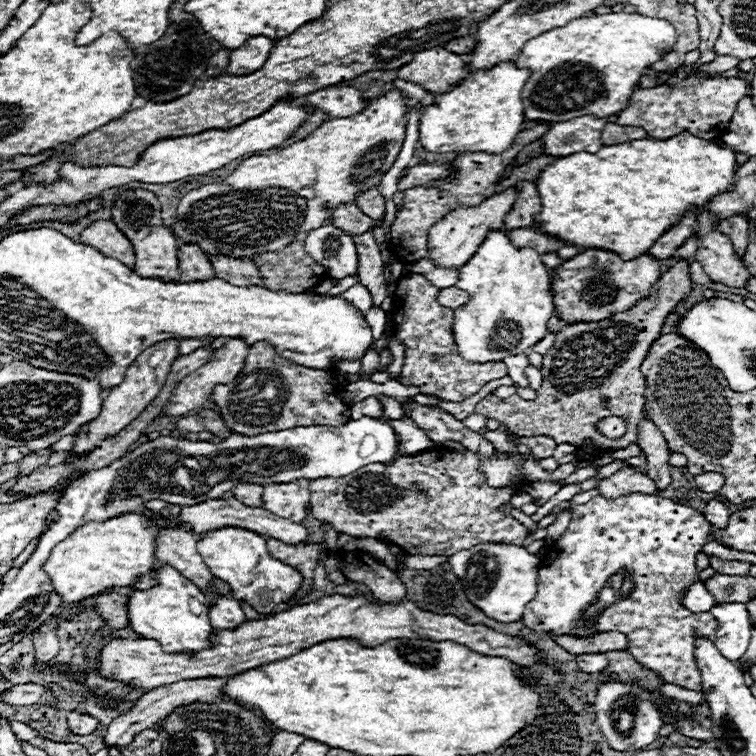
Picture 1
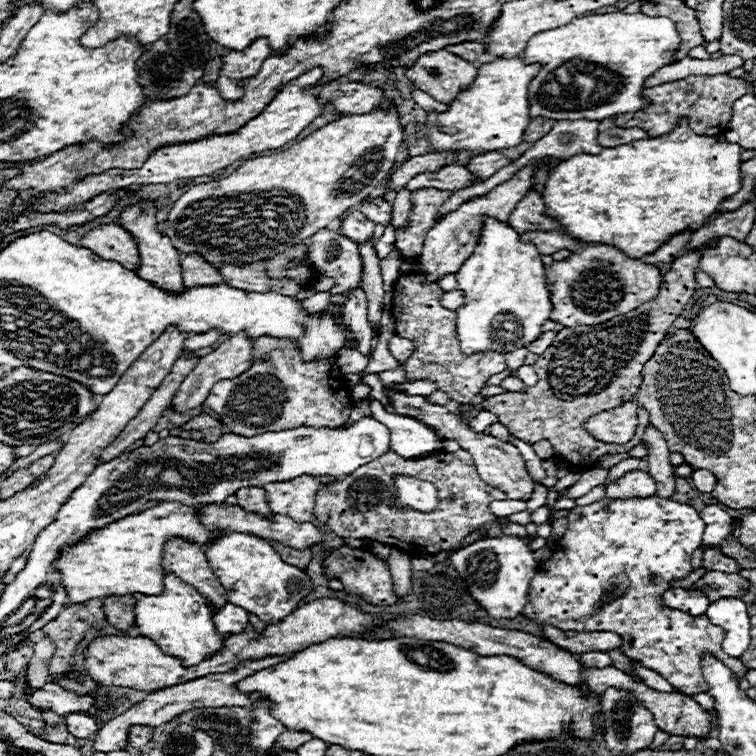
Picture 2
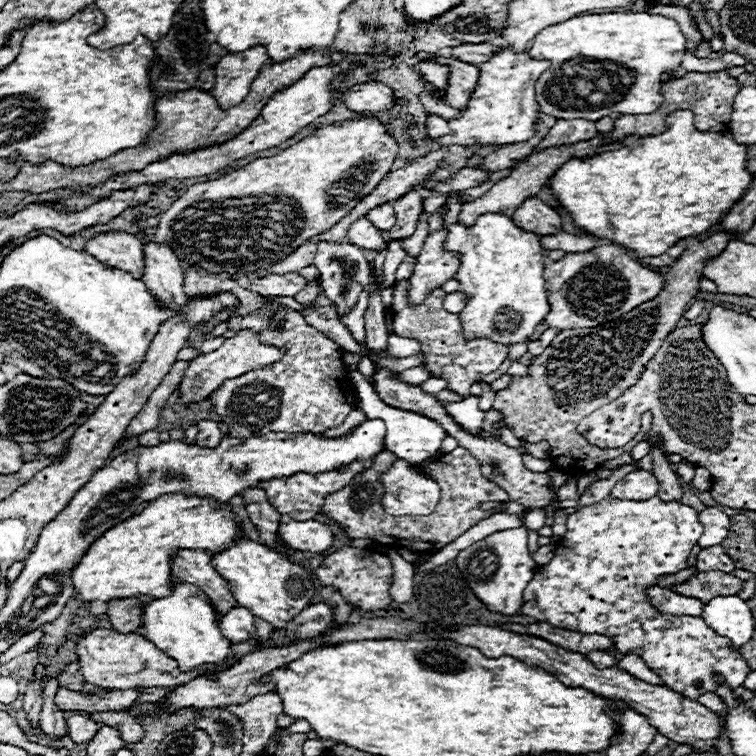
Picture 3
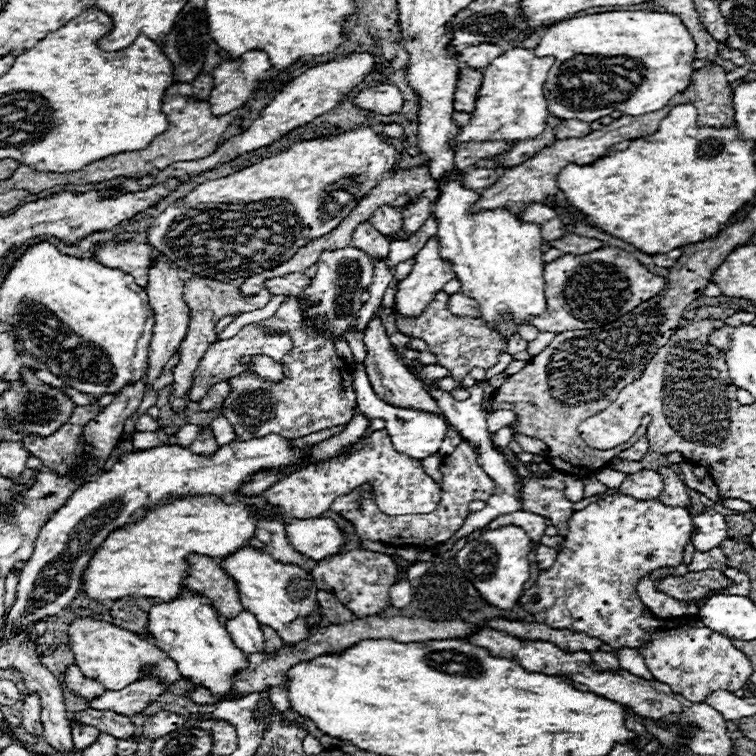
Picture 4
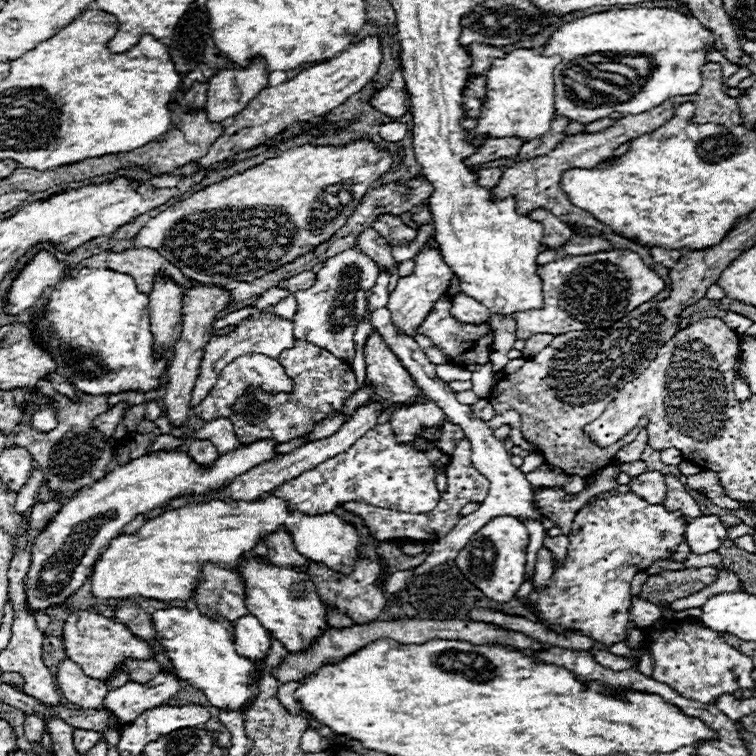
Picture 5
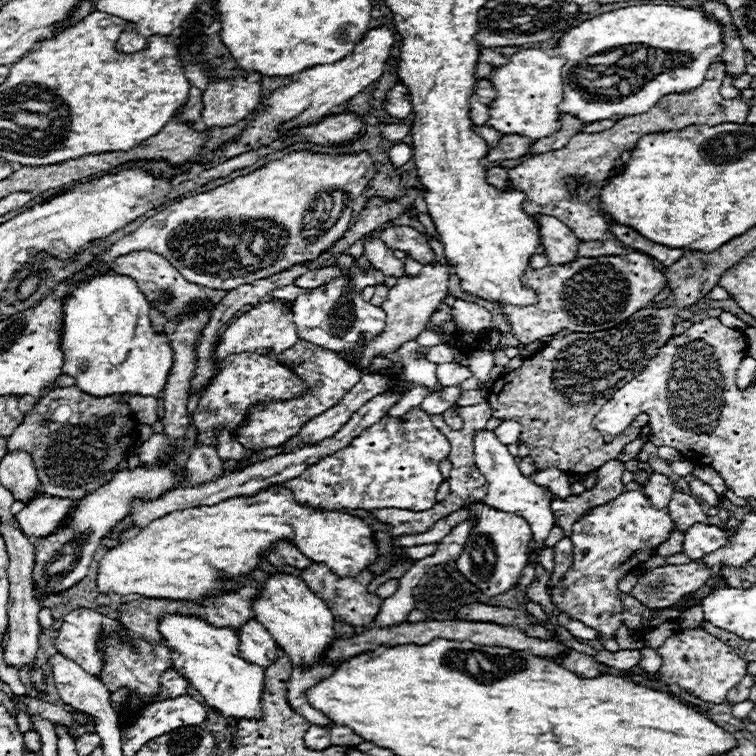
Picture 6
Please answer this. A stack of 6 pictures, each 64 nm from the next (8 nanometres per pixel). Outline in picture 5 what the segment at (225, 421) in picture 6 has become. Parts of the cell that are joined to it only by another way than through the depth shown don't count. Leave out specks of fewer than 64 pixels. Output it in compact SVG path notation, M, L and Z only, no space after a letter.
M242 354L220 372L216 386L208 392L208 396L202 400L202 404L194 408L194 414L204 422L210 422L210 420L216 420L216 418L230 418L230 414L234 412L232 406L250 388L270 392L270 394L280 394L280 392L292 392L294 386L292 386L292 378L288 378L284 368L276 359L266 358L262 354Z

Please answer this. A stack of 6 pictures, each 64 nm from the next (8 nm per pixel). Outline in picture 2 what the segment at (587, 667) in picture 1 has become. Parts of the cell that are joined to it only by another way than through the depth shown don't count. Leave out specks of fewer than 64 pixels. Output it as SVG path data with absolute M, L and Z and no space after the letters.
M586 652L580 654L580 662L584 662L584 666L612 666L612 658L608 656L608 652Z

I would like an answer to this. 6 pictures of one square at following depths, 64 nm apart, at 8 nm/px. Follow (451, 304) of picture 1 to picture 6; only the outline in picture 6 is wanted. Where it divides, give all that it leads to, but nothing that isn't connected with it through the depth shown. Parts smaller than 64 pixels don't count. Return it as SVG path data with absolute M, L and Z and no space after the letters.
M464 300L456 302L452 316L460 330L466 330L472 334L486 334L492 326L492 314L486 308L480 308L480 306L464 302Z

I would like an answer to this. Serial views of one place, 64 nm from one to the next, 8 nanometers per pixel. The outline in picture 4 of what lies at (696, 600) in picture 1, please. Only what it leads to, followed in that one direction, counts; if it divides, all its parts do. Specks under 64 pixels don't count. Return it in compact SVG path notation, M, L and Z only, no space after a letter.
M640 578L638 580L638 598L658 618L680 618L680 616L698 612L698 606L686 606L680 600L674 600L668 594L662 594L662 592L654 590L654 584L652 584L650 578Z

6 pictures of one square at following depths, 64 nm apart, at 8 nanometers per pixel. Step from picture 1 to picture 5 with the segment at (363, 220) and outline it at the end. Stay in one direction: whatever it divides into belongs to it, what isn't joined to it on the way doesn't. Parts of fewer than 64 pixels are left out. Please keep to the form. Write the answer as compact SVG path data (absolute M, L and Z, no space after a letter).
M368 228L360 234L360 238L356 242L356 248L362 254L366 254L368 258L372 258L376 262L376 266L380 266L380 270L396 272L398 262L392 258L392 248L374 228Z

